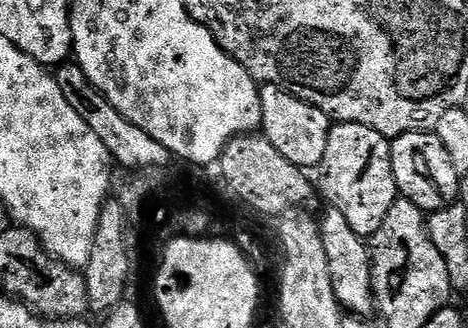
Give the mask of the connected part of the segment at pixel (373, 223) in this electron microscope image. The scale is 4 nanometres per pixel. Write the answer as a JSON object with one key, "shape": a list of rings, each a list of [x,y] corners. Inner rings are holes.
{"shape":[[[334,122],[329,128],[327,139],[327,153],[323,157],[319,168],[319,195],[326,199],[329,207],[339,209],[343,217],[347,217],[347,225],[355,229],[355,233],[362,237],[371,237],[383,225],[383,217],[387,217],[387,209],[399,197],[395,185],[395,173],[391,169],[391,143],[383,133],[375,133],[375,129],[367,129],[367,125]]]}

